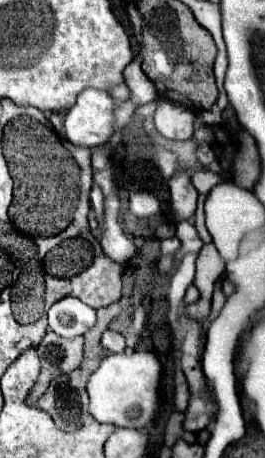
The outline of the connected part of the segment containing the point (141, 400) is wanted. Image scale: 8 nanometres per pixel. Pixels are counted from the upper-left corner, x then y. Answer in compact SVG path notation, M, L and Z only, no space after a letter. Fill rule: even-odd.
M149 350L109 354L101 360L101 366L91 374L87 382L87 392L91 398L89 414L99 422L109 422L121 428L145 428L159 406L159 378L161 364L157 356Z

